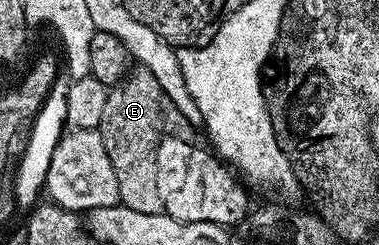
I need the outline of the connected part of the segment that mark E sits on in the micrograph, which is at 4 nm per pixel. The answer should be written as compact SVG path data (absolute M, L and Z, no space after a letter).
M138 66L136 70L130 73L129 79L110 90L99 130L118 178L120 204L135 213L164 214L164 203L157 184L157 161L149 151L147 153L147 146L156 146L172 128L186 130L189 124L173 102L165 98L163 89L159 89L159 81L151 77L149 70L143 66Z

